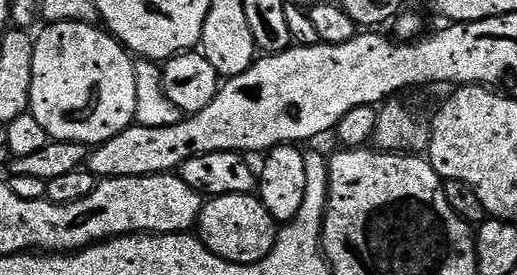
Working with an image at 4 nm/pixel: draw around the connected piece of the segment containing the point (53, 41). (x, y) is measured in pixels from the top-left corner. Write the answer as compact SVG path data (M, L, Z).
M52 23L34 40L29 113L52 140L98 145L136 122L135 63L114 35L90 23Z

